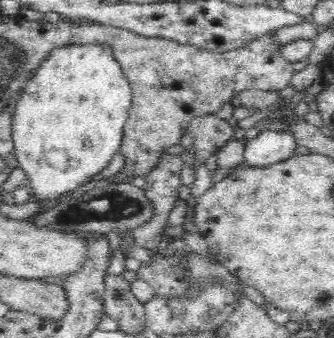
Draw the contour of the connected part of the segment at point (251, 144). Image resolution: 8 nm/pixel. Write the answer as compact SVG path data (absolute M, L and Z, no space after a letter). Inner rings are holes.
M260 131L246 143L243 163L251 167L265 167L295 156L298 145L289 131Z

